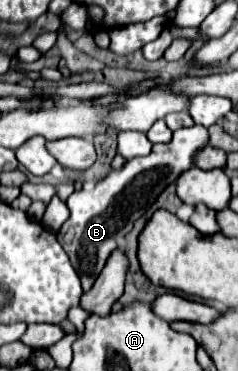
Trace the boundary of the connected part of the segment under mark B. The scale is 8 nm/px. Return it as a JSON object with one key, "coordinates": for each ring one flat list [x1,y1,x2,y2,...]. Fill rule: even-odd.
{"coordinates":[[193,125,187,129,177,129,169,143,153,145,153,151,147,157,129,159,119,171,111,171,93,189,79,189,69,195,69,199,79,199,79,205,71,207,71,217,59,229,57,239,71,257,71,263,81,277,83,291,93,287,111,251,119,247,121,239,133,229,135,221,145,215,151,201,157,199,169,183,177,181,181,173,195,165,195,155,207,147,207,143,209,133,205,127]]}

